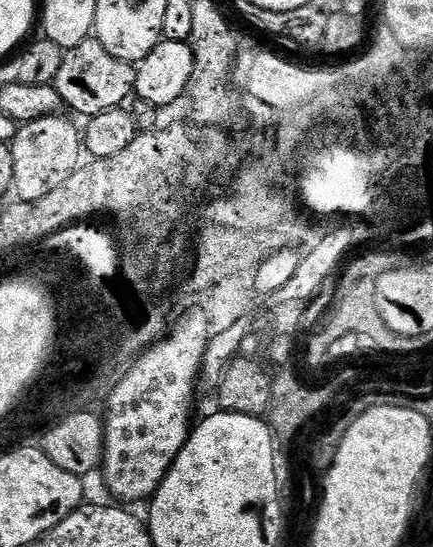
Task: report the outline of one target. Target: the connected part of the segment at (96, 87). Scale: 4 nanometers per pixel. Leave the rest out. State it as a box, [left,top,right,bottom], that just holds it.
[54,39,136,119]

